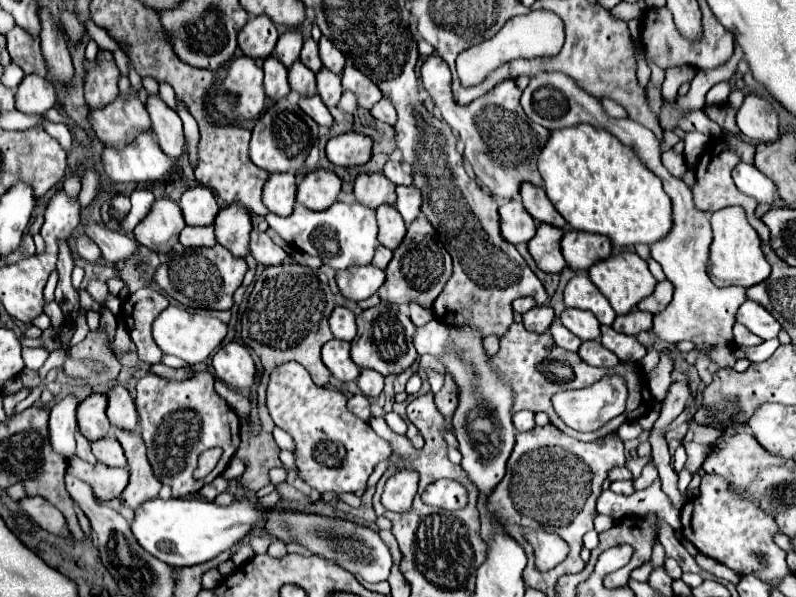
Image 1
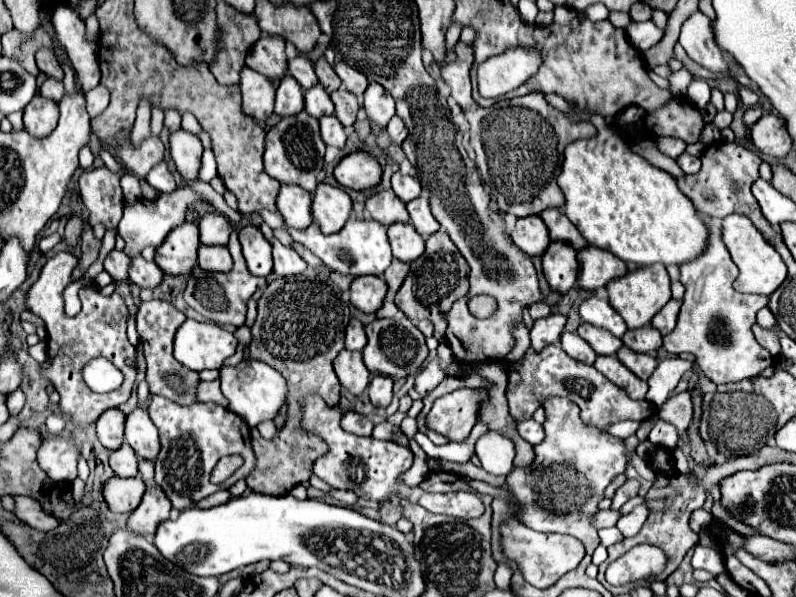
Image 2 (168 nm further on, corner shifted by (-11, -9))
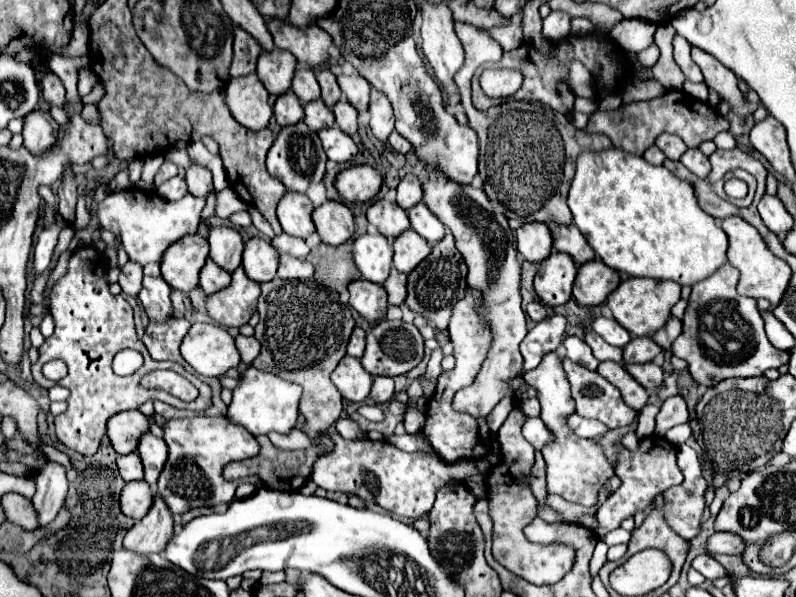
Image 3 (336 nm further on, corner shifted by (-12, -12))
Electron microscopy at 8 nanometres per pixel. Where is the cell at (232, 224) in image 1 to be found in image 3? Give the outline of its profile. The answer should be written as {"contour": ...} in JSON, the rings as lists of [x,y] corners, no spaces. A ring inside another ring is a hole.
{"contour":[[[250,238],[244,244],[244,260],[242,266],[246,276],[254,282],[262,284],[276,276],[278,270],[278,252],[264,238]]]}

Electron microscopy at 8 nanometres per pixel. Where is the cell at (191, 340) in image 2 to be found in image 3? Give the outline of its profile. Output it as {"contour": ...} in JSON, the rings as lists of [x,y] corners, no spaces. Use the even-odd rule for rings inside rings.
{"contour":[[[192,324],[180,352],[202,376],[222,376],[240,364],[234,338],[226,328],[216,324]]]}

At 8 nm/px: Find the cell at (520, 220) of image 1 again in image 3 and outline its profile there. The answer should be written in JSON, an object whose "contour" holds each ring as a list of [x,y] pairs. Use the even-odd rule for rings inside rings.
{"contour":[[[540,222],[522,224],[516,230],[516,242],[518,242],[518,252],[528,262],[542,262],[552,252],[550,230],[546,224],[540,224]]]}

